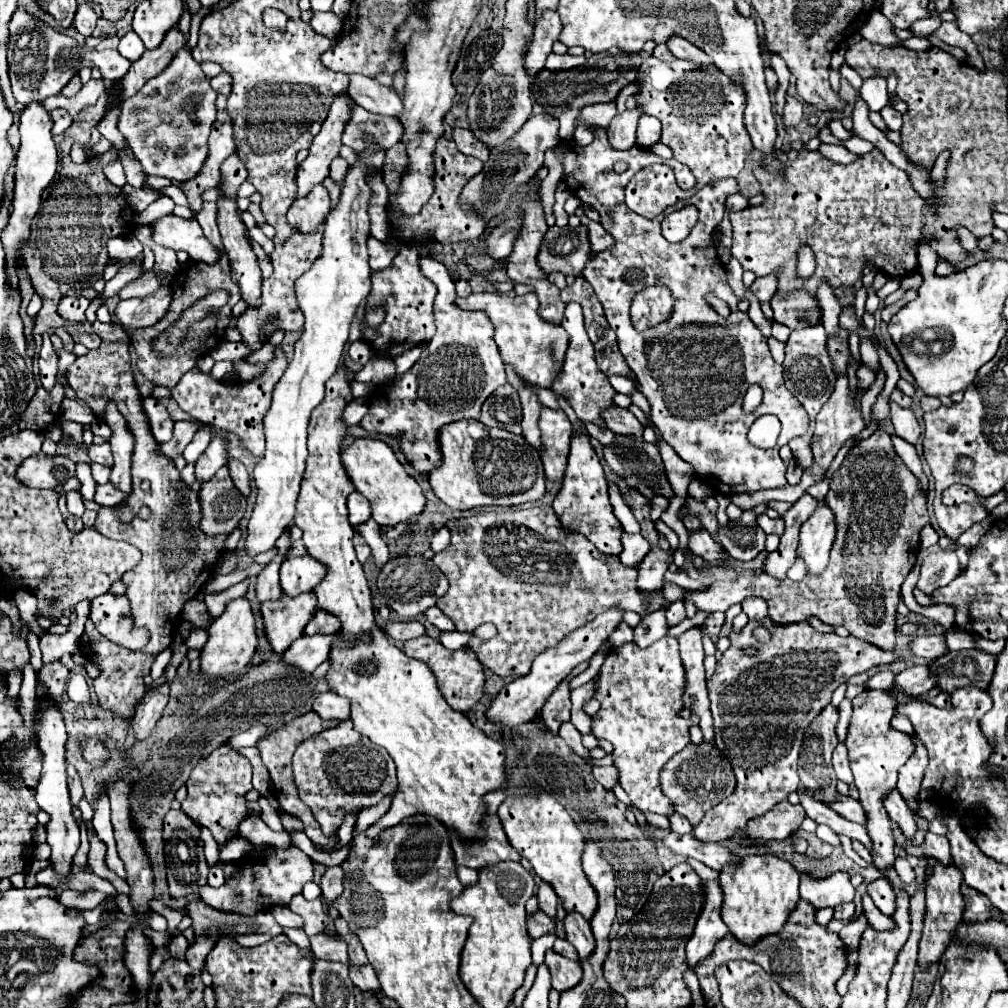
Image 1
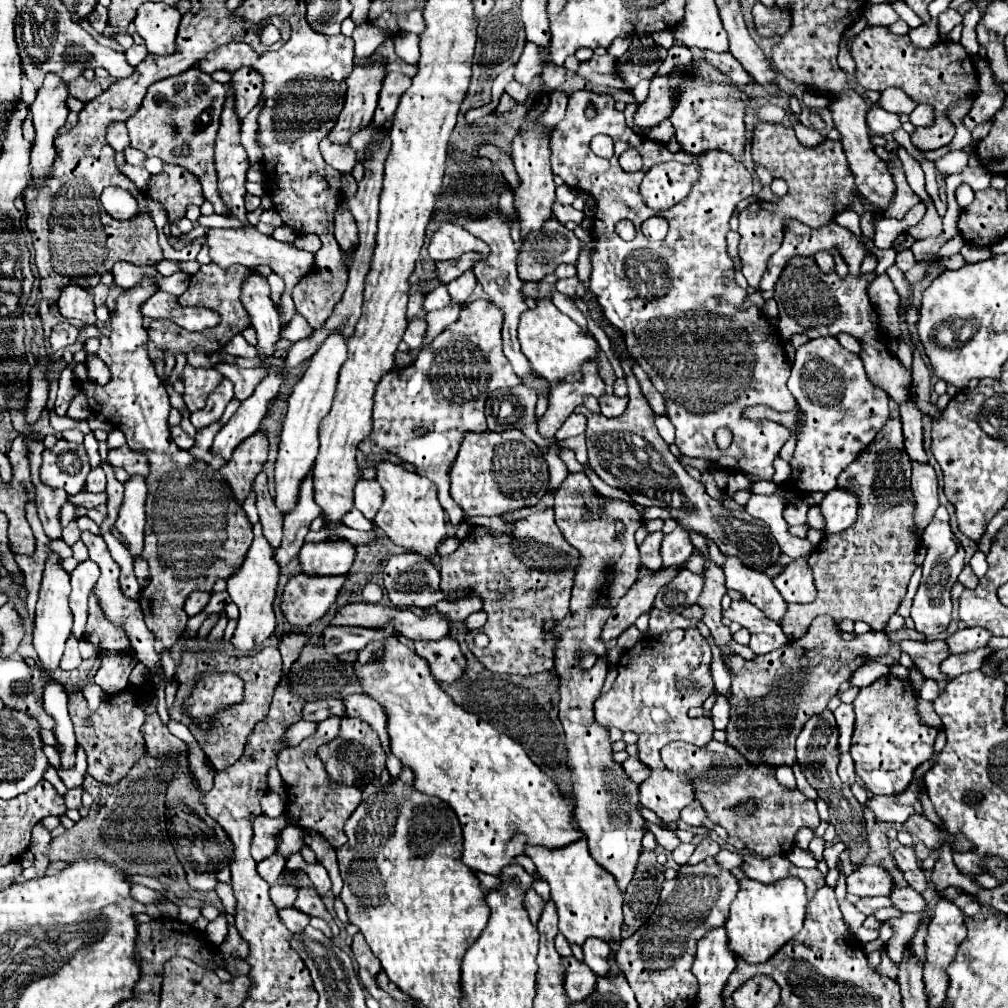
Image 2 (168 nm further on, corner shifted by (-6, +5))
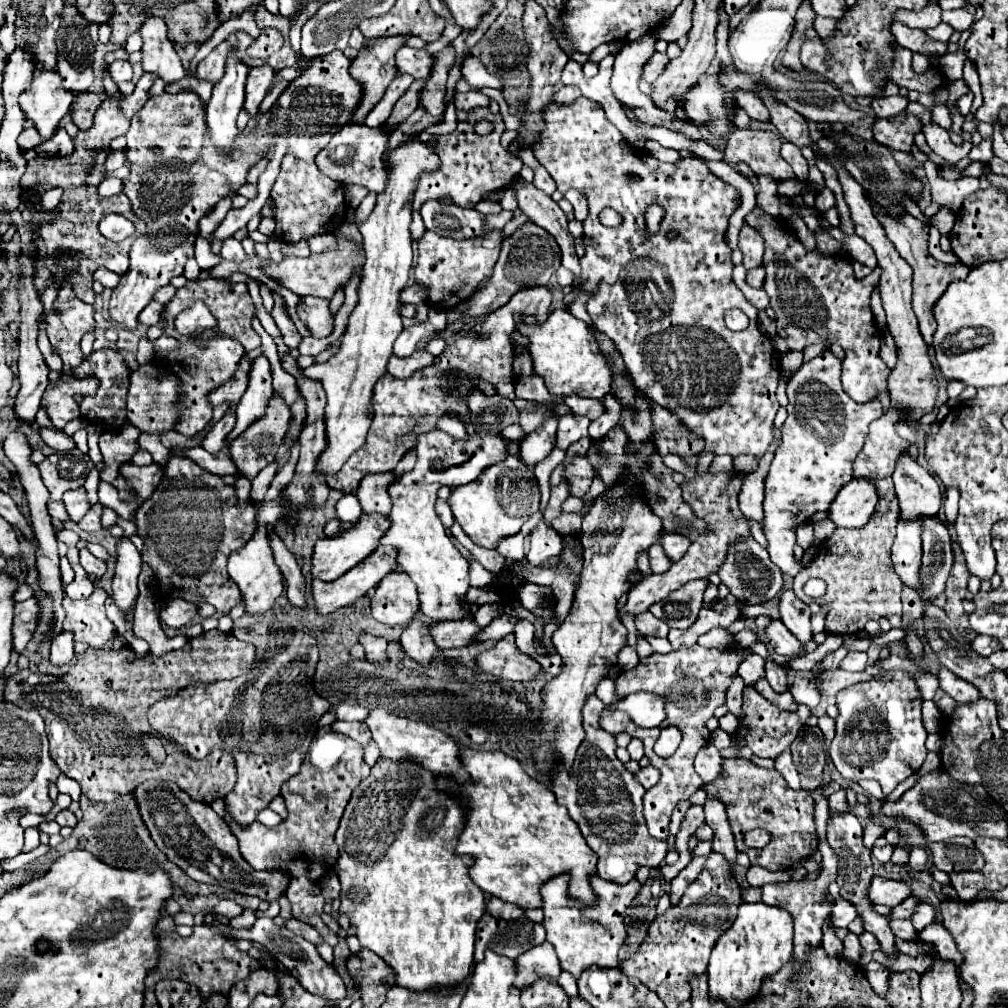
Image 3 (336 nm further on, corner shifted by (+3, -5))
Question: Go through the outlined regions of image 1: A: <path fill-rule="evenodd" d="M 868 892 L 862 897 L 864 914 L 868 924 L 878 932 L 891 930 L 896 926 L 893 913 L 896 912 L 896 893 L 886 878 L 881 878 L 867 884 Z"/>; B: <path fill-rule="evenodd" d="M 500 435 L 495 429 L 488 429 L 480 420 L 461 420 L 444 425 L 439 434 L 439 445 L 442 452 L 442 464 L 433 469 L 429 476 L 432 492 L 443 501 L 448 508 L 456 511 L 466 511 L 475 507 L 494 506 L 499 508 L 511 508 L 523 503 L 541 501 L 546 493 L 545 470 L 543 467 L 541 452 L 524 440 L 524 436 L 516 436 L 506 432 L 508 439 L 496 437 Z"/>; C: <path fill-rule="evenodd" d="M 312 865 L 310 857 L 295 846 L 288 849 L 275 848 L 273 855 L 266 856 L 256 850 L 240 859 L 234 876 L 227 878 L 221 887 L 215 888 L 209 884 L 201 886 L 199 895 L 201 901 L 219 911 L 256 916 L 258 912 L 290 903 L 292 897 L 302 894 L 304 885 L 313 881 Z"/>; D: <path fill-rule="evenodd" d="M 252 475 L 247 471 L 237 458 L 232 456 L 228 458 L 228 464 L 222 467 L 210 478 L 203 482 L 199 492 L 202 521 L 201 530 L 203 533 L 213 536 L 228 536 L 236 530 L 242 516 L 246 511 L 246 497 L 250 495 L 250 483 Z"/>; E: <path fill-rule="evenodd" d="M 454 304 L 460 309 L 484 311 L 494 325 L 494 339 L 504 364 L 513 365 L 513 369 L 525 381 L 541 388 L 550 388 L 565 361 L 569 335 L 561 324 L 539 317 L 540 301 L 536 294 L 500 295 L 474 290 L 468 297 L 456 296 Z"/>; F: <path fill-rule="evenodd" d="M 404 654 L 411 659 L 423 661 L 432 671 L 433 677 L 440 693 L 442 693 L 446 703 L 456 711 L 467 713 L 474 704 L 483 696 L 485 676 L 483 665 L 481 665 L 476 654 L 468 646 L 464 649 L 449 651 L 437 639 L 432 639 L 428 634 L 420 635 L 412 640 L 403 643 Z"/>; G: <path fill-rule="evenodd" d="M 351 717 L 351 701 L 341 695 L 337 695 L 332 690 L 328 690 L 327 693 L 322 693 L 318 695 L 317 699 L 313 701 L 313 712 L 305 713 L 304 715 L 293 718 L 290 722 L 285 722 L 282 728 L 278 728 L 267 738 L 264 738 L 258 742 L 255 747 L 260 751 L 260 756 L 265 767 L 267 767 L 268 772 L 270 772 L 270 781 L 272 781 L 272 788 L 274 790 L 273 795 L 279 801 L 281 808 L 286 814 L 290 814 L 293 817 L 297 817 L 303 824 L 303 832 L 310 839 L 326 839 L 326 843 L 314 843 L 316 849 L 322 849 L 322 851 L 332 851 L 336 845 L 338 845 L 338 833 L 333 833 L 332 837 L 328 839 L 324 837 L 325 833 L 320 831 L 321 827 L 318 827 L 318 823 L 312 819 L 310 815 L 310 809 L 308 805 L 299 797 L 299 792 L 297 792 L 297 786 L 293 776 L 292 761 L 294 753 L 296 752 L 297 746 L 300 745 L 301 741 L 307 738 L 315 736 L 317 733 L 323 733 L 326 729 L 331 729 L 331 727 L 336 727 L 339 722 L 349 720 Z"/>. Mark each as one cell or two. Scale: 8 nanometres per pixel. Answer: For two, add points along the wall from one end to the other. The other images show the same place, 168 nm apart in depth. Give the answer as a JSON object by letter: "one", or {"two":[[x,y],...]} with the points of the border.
{"A":{"two":[[868,894],[873,904],[881,912],[892,916]]},"B":"one","C":"one","D":{"two":[[227,466],[233,484],[245,497]]},"E":"one","F":"one","G":{"two":[[313,712],[316,712],[324,719],[337,719],[339,721]]}}

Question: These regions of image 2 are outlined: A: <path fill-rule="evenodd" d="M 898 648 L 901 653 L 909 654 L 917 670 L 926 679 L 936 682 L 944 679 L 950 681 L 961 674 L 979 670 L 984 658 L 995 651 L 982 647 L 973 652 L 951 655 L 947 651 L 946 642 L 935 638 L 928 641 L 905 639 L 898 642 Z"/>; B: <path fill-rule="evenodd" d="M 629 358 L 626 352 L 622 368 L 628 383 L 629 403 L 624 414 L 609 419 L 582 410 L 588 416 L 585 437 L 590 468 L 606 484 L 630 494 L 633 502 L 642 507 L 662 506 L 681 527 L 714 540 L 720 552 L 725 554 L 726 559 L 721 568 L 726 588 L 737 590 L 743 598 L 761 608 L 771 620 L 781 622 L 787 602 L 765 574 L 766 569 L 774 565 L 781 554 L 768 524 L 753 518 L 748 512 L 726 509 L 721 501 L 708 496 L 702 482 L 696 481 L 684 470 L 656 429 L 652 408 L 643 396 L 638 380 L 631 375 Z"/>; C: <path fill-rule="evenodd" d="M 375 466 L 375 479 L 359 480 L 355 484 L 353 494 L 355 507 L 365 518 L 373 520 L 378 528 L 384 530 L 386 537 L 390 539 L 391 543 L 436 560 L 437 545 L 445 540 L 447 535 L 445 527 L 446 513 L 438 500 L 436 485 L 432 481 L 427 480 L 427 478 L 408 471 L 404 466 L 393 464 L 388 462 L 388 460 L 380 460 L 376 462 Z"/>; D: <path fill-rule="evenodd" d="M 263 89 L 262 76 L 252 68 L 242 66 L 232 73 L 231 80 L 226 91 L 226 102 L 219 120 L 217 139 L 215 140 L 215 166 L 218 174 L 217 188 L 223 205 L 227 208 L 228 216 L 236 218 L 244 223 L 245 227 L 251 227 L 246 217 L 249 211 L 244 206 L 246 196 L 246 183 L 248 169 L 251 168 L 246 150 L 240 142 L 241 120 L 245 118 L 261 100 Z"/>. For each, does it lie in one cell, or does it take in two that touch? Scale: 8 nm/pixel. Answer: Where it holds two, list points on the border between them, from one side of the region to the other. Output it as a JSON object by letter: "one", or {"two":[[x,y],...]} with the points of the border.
{"A":{"two":[[950,655],[938,665],[938,670],[945,678]]},"B":{"two":[[725,555],[735,555],[746,565],[764,572]]},"C":{"two":[[375,479],[382,491],[382,501],[373,519]]},"D":{"two":[[228,86],[231,91],[234,114],[240,121]]}}

